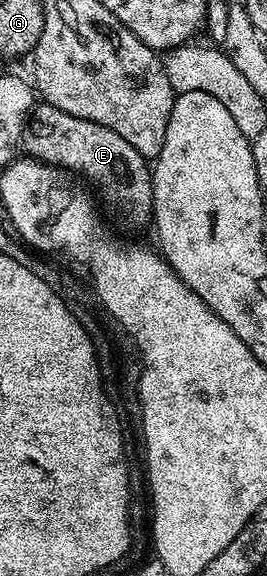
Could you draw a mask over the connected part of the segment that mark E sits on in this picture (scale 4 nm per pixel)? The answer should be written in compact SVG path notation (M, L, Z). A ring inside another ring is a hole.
M39 103L27 115L21 149L26 156L46 161L48 165L58 165L72 174L82 175L88 182L96 181L103 188L104 195L113 204L120 205L133 220L143 221L146 217L148 220L152 216L152 166L148 158L142 157L133 143L125 143L117 131L109 131L109 127L101 127L101 123L77 119L77 115L69 115L57 107Z

